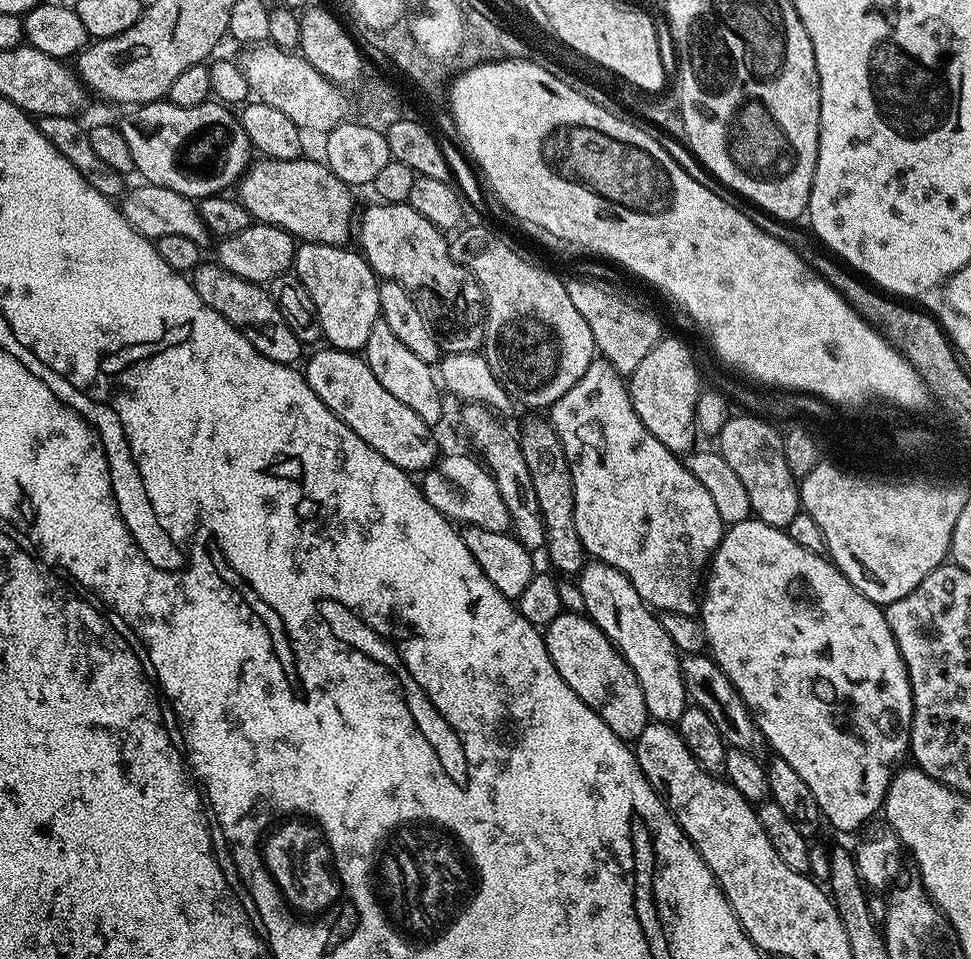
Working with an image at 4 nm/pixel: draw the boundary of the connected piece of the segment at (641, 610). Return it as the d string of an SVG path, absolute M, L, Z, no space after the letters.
M599 562L585 563L578 573L582 598L586 601L584 612L604 631L606 638L634 670L638 686L642 686L642 698L646 698L646 710L653 721L675 725L688 707L690 699L683 682L682 656L676 651L670 634L662 630L660 616L649 608L646 601L634 590L630 578L614 566Z

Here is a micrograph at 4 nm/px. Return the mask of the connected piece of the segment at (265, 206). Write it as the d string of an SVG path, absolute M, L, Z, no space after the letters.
M257 159L257 164L255 161L239 181L238 199L251 214L253 221L284 228L296 237L297 241L347 245L348 235L351 232L353 235L354 232L353 189L343 184L329 170L327 164L316 160Z

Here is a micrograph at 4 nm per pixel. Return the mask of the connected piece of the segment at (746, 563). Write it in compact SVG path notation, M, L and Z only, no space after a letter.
M755 518L733 524L725 531L716 548L716 555L710 561L711 572L712 577L709 580L707 577L706 587L702 592L702 603L698 608L698 619L703 627L706 648L711 658L725 672L726 678L733 683L738 694L744 699L745 706L767 740L767 747L771 751L774 750L772 752L777 757L788 762L798 777L806 782L810 794L816 800L819 815L824 820L828 819L840 832L863 829L875 817L872 815L881 811L894 769L909 751L912 735L912 687L908 681L904 659L884 617L884 608L866 598L862 590L855 588L828 556L810 554L810 550L802 550L802 546L797 546L788 537L785 529L775 528Z

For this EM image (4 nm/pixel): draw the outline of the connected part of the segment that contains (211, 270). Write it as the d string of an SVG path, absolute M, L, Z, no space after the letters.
M202 262L190 274L198 298L202 298L202 302L206 302L210 310L222 314L222 318L233 324L263 356L279 364L295 365L302 345L298 338L294 338L294 330L290 330L288 320L281 314L279 306L272 301L271 291L230 274L230 270L226 270L218 262L211 263Z

